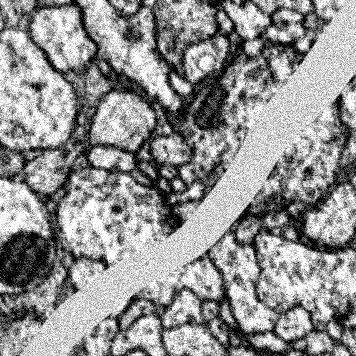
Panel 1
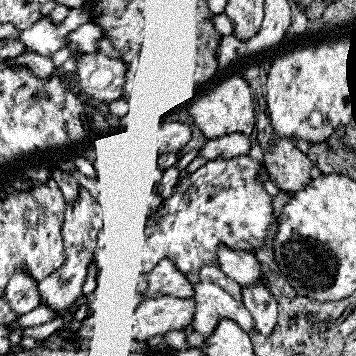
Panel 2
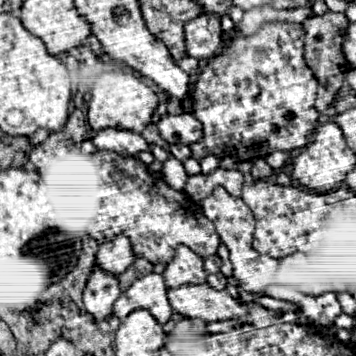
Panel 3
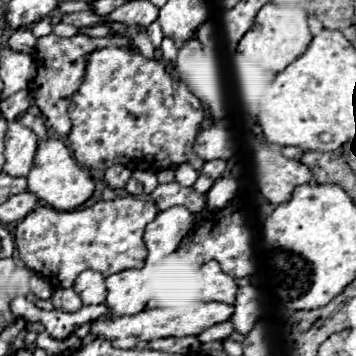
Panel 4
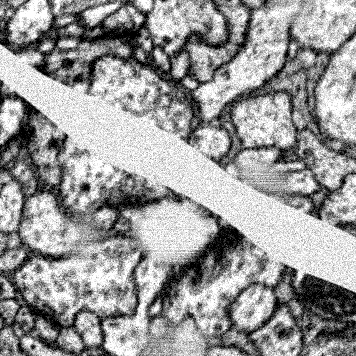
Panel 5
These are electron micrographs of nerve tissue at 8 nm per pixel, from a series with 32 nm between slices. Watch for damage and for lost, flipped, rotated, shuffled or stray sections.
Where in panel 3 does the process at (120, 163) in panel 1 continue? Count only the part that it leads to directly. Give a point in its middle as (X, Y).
(124, 142)

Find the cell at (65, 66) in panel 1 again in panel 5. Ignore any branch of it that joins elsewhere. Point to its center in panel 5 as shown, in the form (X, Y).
(329, 15)

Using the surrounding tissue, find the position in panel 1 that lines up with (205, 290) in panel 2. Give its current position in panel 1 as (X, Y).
(152, 321)

